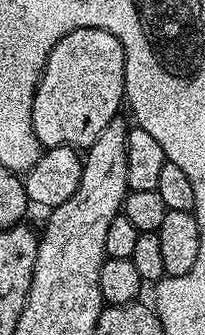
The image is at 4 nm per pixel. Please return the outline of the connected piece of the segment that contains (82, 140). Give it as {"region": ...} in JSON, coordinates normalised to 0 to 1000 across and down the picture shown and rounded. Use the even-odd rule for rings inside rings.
{"region":[[[380,84],[302,107],[224,179],[156,310],[166,406],[215,442],[356,436],[405,454],[576,349],[610,293],[595,131],[527,90]]]}

